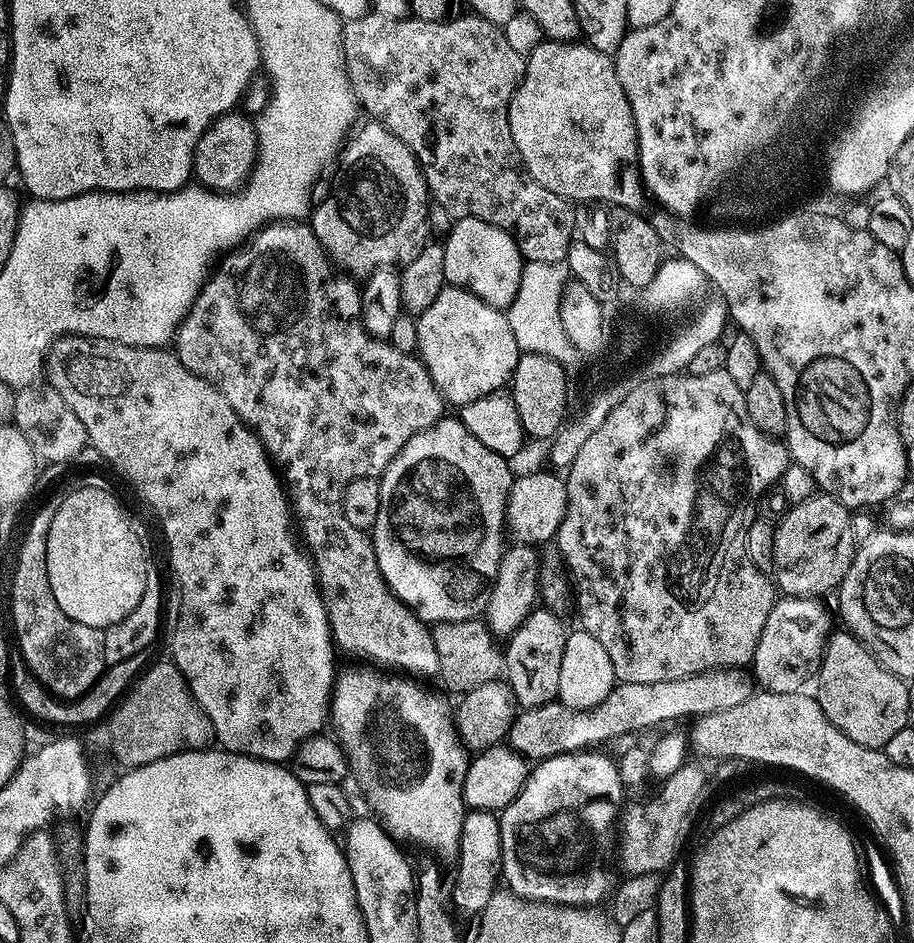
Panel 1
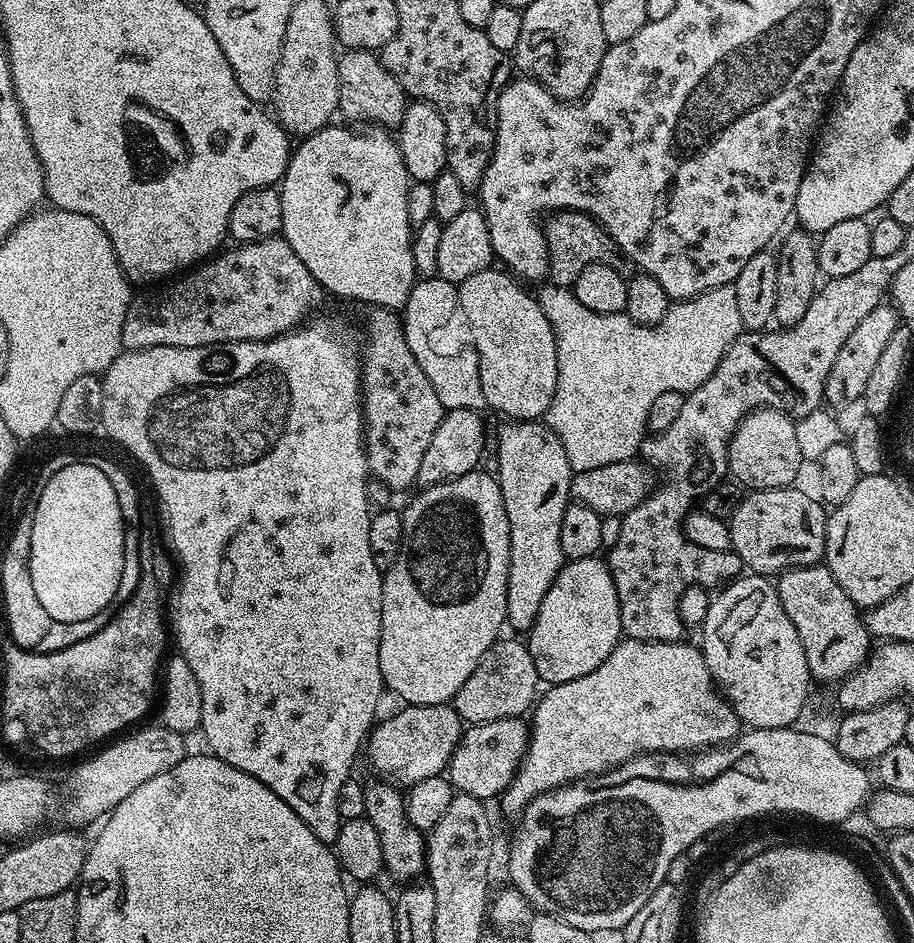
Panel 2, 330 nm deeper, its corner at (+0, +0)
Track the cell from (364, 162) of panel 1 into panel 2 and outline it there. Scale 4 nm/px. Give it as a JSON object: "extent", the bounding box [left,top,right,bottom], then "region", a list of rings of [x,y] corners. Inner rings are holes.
{"extent":[336,50,409,130],"region":[[[348,50],[343,53],[337,59],[336,65],[338,66],[338,74],[340,75],[340,106],[339,111],[342,113],[344,112],[344,116],[346,119],[345,121],[348,122],[356,122],[352,120],[364,120],[360,122],[367,122],[369,125],[372,126],[379,126],[381,128],[387,128],[389,130],[395,129],[397,126],[400,125],[402,122],[402,118],[404,117],[404,112],[409,106],[409,101],[406,99],[406,93],[404,90],[404,87],[401,86],[401,84],[398,82],[398,78],[394,78],[394,74],[390,74],[390,70],[386,70],[386,66],[384,63],[380,60],[379,55],[377,55],[376,52],[357,52],[355,50]]]}

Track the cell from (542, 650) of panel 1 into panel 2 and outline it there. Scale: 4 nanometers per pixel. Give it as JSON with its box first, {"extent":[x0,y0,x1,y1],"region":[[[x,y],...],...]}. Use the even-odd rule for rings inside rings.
{"extent":[494,420,573,634],"region":[[[512,420],[500,428],[500,441],[496,444],[494,475],[500,482],[506,518],[510,522],[510,562],[506,586],[507,623],[513,624],[520,634],[527,633],[538,618],[538,610],[546,592],[564,569],[566,557],[562,550],[562,514],[568,508],[572,494],[573,471],[566,458],[566,450],[547,423],[534,420]]]}

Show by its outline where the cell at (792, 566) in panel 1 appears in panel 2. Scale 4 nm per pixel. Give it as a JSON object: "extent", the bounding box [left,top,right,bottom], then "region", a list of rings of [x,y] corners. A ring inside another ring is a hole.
{"extent":[728,487,826,578],"region":[[[799,487],[761,488],[745,495],[728,521],[731,551],[737,552],[745,569],[769,578],[792,568],[821,563],[826,546],[826,508],[815,495],[799,492]]]}

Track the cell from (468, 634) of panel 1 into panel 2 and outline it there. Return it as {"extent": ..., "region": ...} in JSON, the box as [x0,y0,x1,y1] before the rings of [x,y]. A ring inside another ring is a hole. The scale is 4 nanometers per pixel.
{"extent":[454,638,541,726],"region":[[[501,638],[490,646],[490,650],[486,650],[478,666],[474,666],[474,674],[462,682],[462,690],[458,690],[454,707],[468,726],[498,722],[502,718],[520,718],[535,705],[538,699],[536,687],[541,687],[541,684],[527,643],[520,641],[519,644],[516,640]]]}

